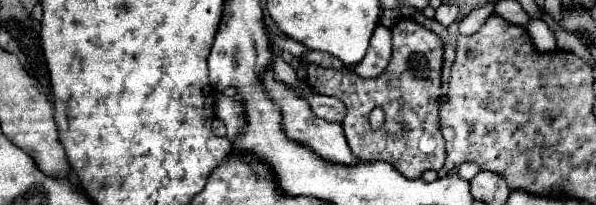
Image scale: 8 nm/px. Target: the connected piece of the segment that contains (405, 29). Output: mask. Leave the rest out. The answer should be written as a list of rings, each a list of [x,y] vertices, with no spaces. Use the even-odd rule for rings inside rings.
[[[411,17],[399,19],[393,27],[393,55],[387,65],[387,75],[407,71],[411,73],[409,97],[403,97],[399,87],[391,87],[385,81],[365,81],[353,69],[323,69],[315,63],[307,65],[309,85],[329,97],[337,97],[345,103],[347,115],[343,119],[343,129],[353,155],[361,161],[387,161],[399,173],[409,179],[419,179],[427,169],[441,169],[445,161],[445,141],[439,131],[437,99],[441,97],[441,63],[443,63],[443,43],[437,33],[421,27]],[[379,105],[385,111],[385,123],[381,129],[369,127],[369,113]]]

